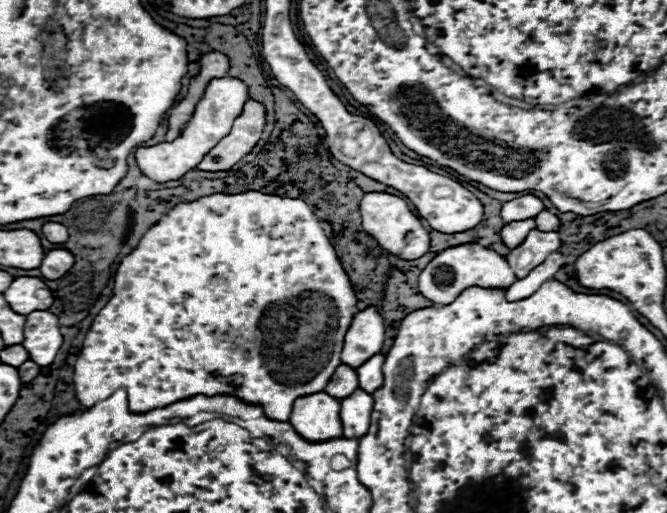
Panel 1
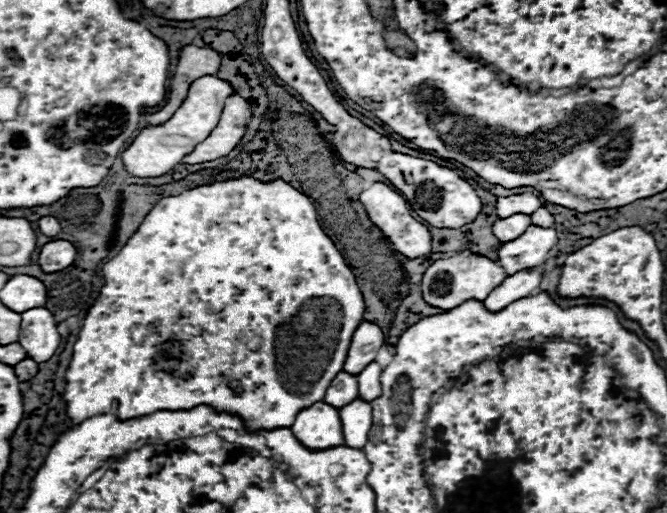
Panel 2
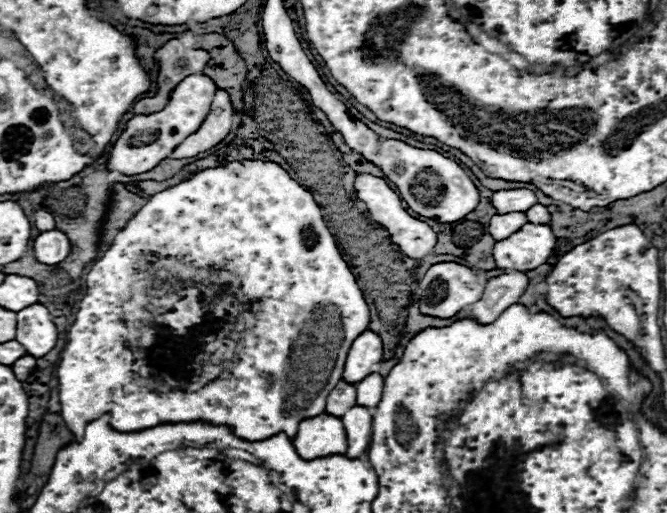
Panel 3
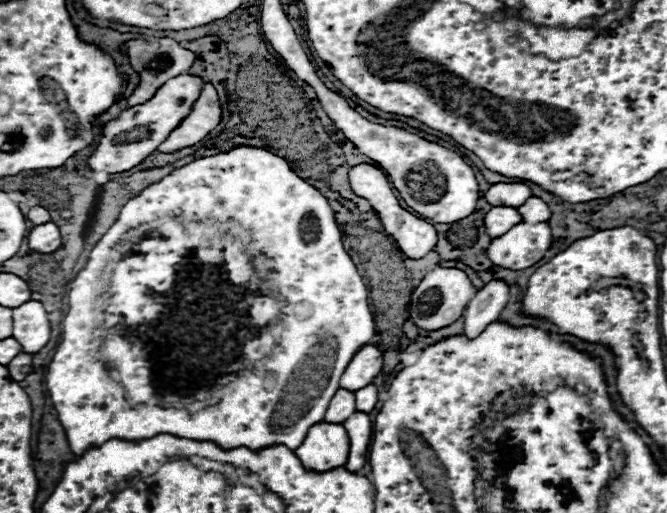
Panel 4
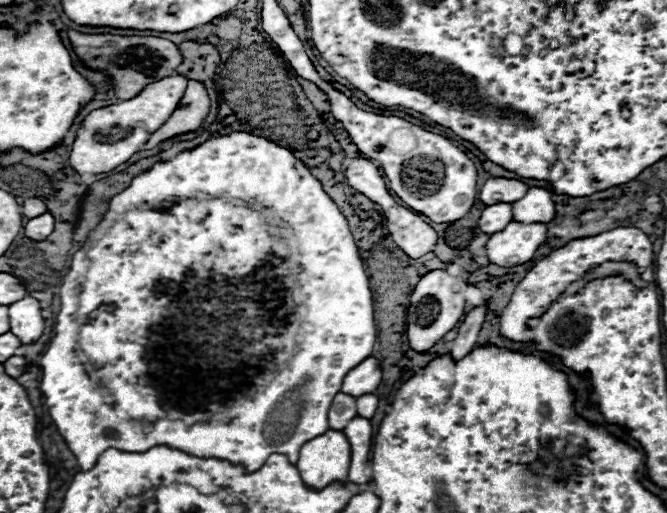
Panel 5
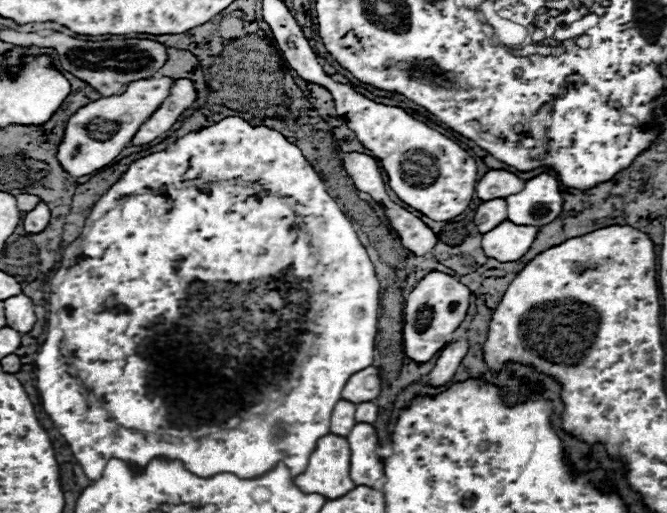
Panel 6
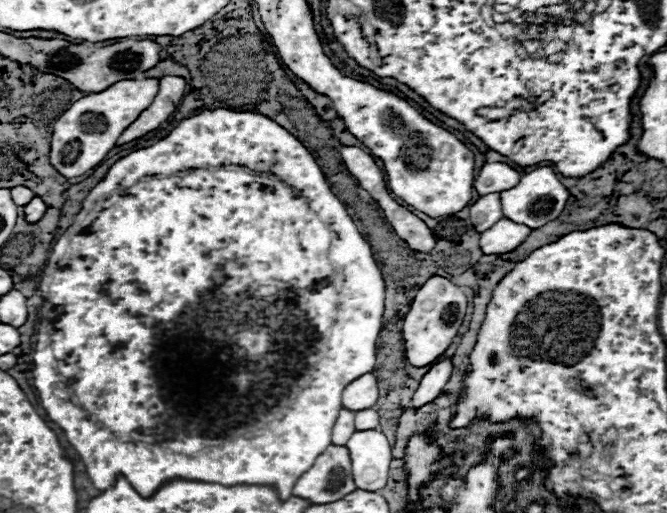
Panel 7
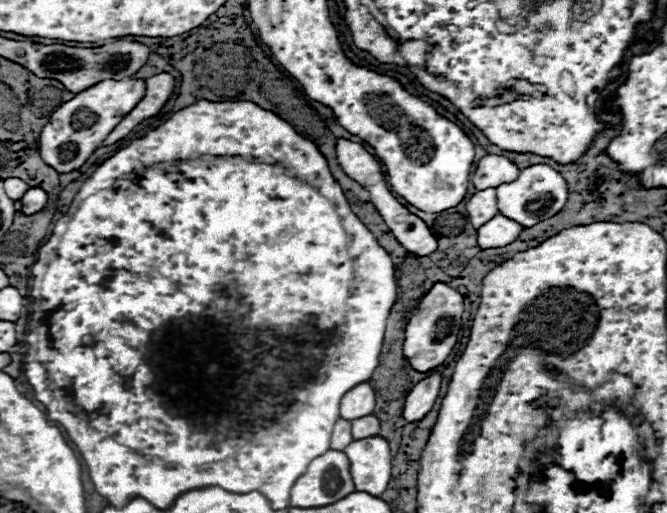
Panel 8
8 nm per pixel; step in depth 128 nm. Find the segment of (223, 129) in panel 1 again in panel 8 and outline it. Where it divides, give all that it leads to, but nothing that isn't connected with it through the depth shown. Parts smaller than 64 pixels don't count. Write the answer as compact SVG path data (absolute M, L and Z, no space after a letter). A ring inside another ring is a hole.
M102 80L94 88L78 92L72 100L58 106L46 126L40 132L40 156L42 160L56 168L56 172L78 170L88 156L102 146L102 140L112 132L112 128L142 100L144 96L142 80Z

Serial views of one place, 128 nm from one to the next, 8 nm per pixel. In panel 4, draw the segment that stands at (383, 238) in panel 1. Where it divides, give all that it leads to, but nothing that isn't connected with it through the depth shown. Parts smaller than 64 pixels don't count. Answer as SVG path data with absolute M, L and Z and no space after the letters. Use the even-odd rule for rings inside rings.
M356 164L356 166L350 166L348 180L350 180L352 190L354 190L358 196L366 198L366 200L372 204L372 208L378 212L378 216L380 216L380 220L382 220L386 232L396 240L398 248L400 248L408 258L418 260L418 258L422 258L422 256L426 256L428 252L434 250L434 246L436 246L436 230L434 230L434 226L428 224L428 222L422 220L422 218L416 218L414 214L410 214L408 210L404 210L404 208L398 204L398 198L396 198L394 190L390 188L390 182L388 182L386 174L384 174L380 168L372 166L372 164Z

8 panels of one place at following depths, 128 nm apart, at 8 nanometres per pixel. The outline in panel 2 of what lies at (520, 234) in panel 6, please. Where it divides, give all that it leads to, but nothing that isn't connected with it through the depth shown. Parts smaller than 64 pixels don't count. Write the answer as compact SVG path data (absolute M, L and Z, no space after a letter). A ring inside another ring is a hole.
M530 224L516 240L502 242L498 248L498 264L506 274L536 268L548 260L548 252L558 242L554 228L540 228Z

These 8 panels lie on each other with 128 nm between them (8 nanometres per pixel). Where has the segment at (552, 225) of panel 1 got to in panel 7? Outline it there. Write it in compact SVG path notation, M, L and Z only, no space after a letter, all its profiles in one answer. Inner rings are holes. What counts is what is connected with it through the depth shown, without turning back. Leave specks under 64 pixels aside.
M542 166L524 174L520 184L500 192L504 216L508 216L508 220L516 220L518 224L528 224L528 228L540 228L546 222L558 218L568 202L568 196L570 196L568 188L558 180L554 168L550 166Z

